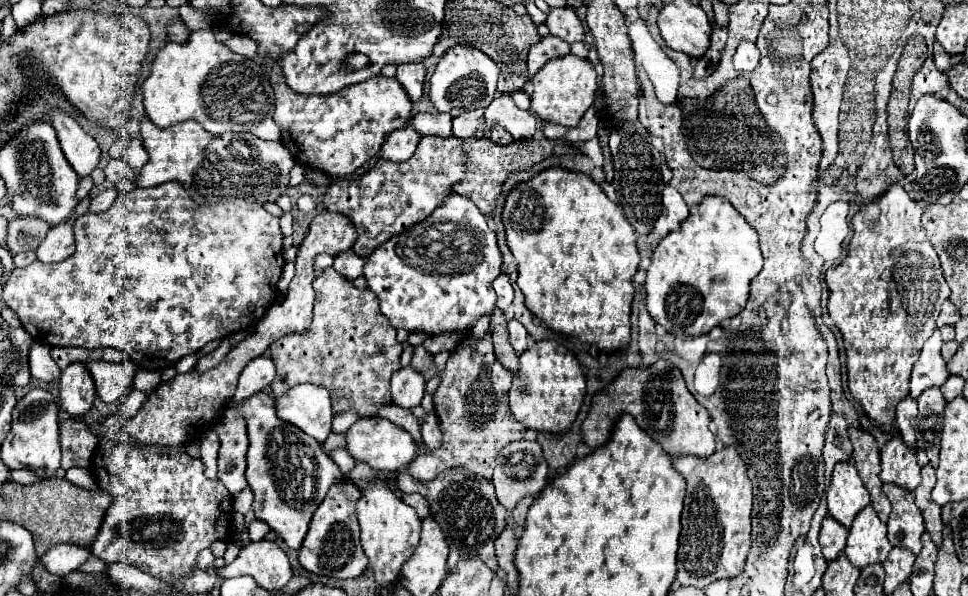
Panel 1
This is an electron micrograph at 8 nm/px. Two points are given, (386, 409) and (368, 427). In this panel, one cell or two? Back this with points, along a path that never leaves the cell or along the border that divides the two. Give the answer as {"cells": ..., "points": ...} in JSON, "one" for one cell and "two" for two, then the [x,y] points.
{"cells":"two","points":[[376,415],[390,420],[407,430],[422,446]]}

